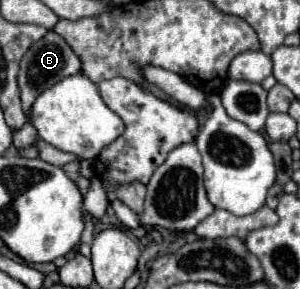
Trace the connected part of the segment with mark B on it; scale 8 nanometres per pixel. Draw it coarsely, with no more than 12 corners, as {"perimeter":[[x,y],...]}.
{"perimeter":[[54,30],[28,48],[18,72],[22,110],[80,58]]}

